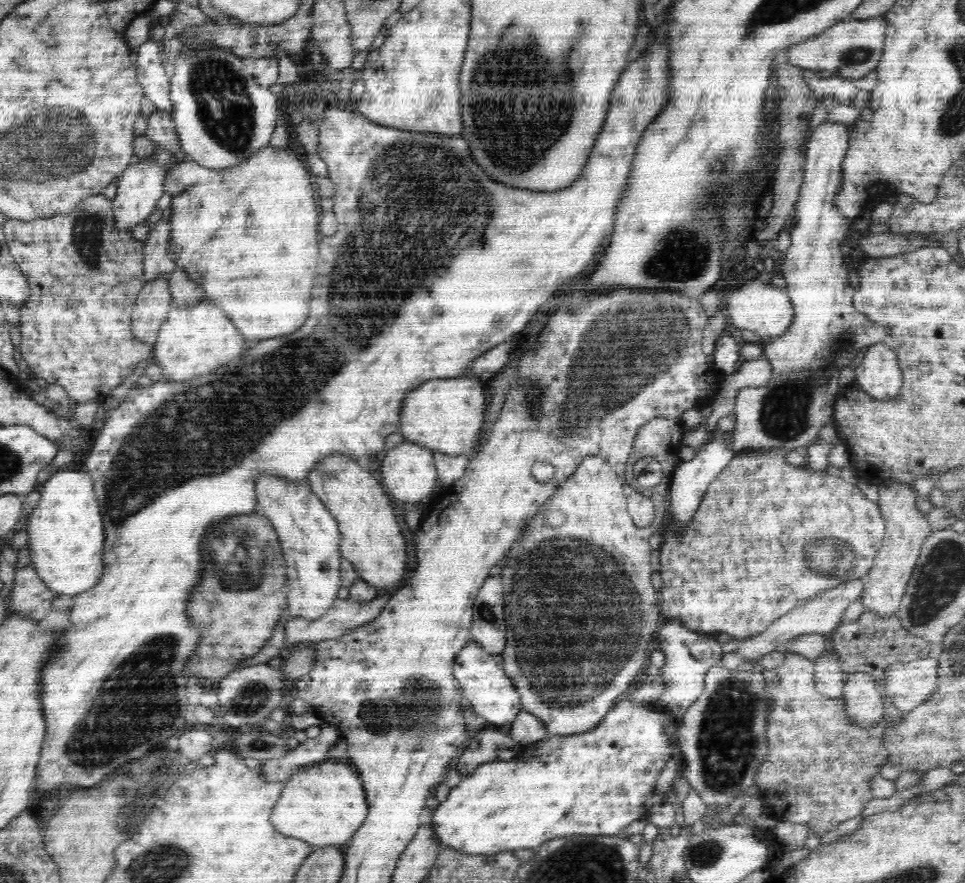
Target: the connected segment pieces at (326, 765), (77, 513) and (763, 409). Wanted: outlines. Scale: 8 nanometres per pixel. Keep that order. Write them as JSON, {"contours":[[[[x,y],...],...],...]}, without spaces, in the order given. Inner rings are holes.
{"contours":[[[[333,760],[308,766],[299,769],[296,776],[292,775],[270,820],[280,834],[300,838],[314,848],[344,844],[362,826],[369,809],[359,772],[354,772],[351,764]]],[[[60,468],[44,482],[37,505],[32,509],[24,527],[28,535],[26,547],[32,556],[32,565],[40,580],[57,595],[82,594],[94,588],[103,573],[105,530],[94,492],[93,480],[88,471]]],[[[824,122],[809,137],[806,145],[805,171],[803,184],[799,190],[794,215],[787,229],[792,245],[785,252],[781,267],[786,282],[786,293],[794,307],[792,324],[782,336],[763,342],[763,356],[772,363],[772,378],[764,386],[746,388],[735,397],[735,428],[732,431],[732,450],[736,455],[747,451],[762,451],[772,448],[794,450],[805,449],[818,442],[820,430],[826,424],[834,423],[835,398],[841,387],[838,385],[840,370],[844,366],[853,367],[862,360],[860,350],[887,338],[886,327],[871,321],[865,314],[858,312],[852,304],[854,288],[848,281],[848,271],[844,267],[844,255],[840,247],[846,244],[851,219],[842,214],[833,203],[835,194],[842,186],[842,159],[849,148],[849,126]]]]}

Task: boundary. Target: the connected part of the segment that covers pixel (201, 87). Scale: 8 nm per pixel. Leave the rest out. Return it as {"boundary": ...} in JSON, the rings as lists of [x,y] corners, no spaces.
{"boundary":[[[185,44],[169,58],[166,66],[170,78],[170,99],[174,102],[172,121],[180,140],[185,158],[210,167],[211,170],[230,170],[242,161],[256,154],[256,150],[270,145],[279,118],[277,96],[271,88],[257,85],[253,71],[248,69],[244,58],[238,58],[229,50],[222,50],[213,44],[187,48]]]}

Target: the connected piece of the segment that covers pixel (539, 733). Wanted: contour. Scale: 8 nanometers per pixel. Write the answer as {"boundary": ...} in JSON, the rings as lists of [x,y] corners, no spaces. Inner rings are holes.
{"boundary":[[[526,710],[520,711],[506,730],[516,744],[523,746],[530,746],[550,736],[544,723]]]}

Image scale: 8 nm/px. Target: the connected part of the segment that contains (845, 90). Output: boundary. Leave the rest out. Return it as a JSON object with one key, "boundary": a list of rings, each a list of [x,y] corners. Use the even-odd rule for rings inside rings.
{"boundary":[[[803,69],[803,81],[809,86],[810,90],[813,90],[818,102],[822,98],[833,98],[835,102],[849,105],[859,90],[854,85],[854,79],[837,76],[820,78],[817,71],[810,69]]]}

